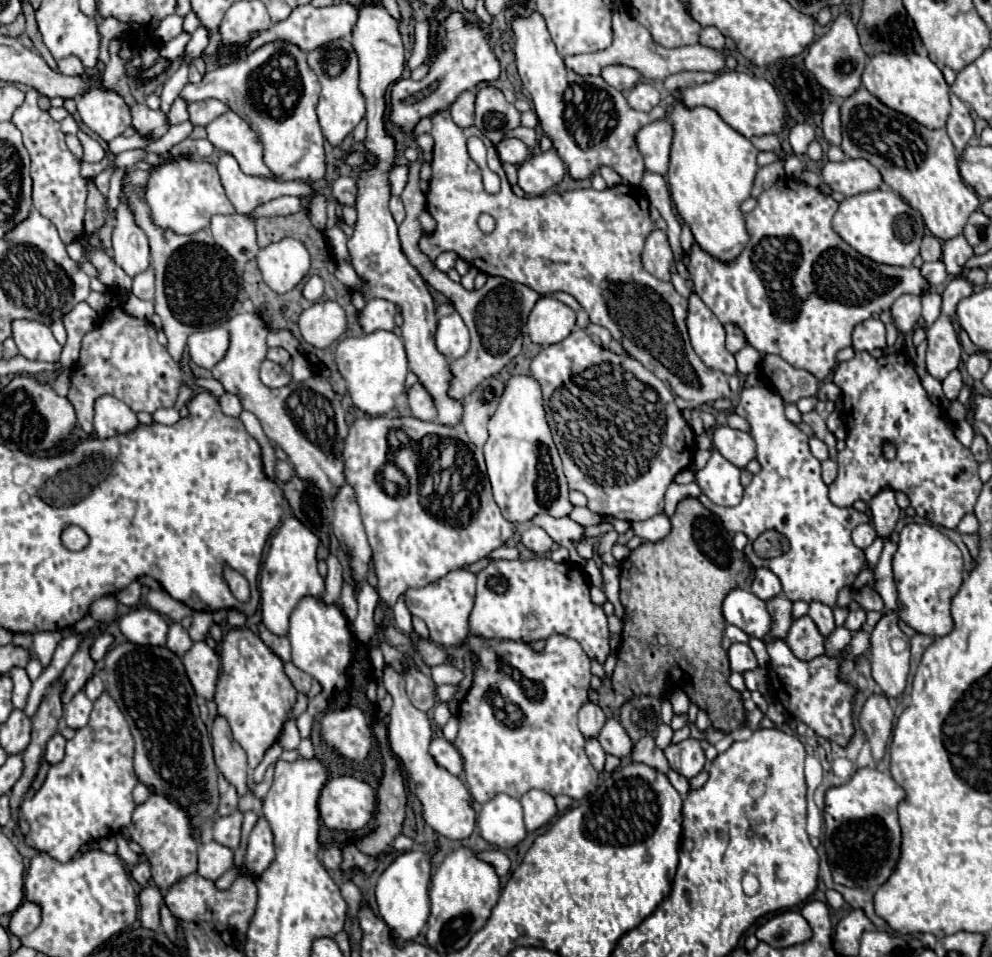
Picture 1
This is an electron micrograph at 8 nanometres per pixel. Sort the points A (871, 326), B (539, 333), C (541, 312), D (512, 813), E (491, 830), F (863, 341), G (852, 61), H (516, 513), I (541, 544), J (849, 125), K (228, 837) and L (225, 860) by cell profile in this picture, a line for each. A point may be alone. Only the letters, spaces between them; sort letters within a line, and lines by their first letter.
A F
B C
D E
G
H
I
J
K
L

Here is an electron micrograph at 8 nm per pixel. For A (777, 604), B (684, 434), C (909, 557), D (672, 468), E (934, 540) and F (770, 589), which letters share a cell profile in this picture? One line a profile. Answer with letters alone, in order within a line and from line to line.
A
B D
C E
F

